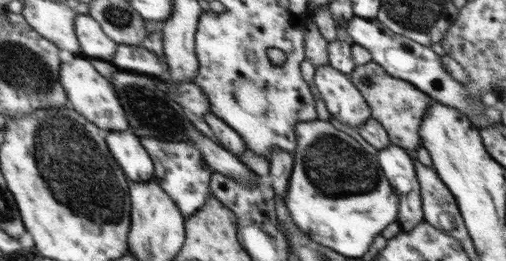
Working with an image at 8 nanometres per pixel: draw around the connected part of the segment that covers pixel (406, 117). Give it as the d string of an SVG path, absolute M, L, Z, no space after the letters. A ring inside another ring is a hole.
M372 61L368 64L356 65L348 74L350 79L366 98L374 118L389 136L391 144L415 152L422 143L422 125L427 113L433 108L435 100L410 81L393 77L380 64Z

